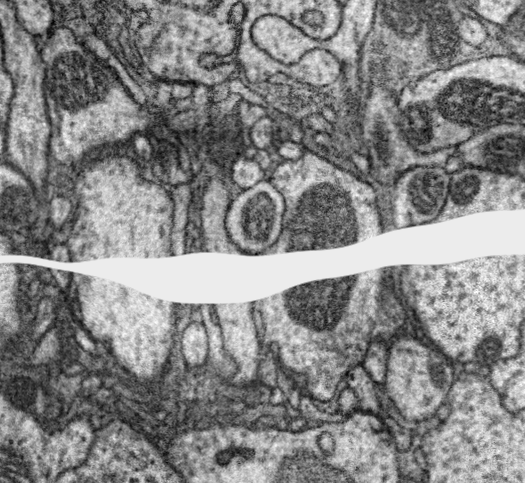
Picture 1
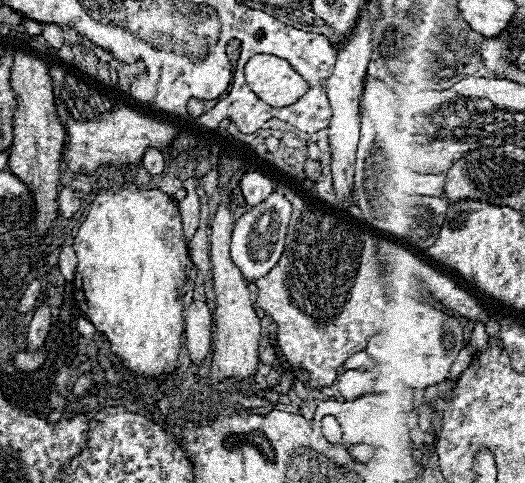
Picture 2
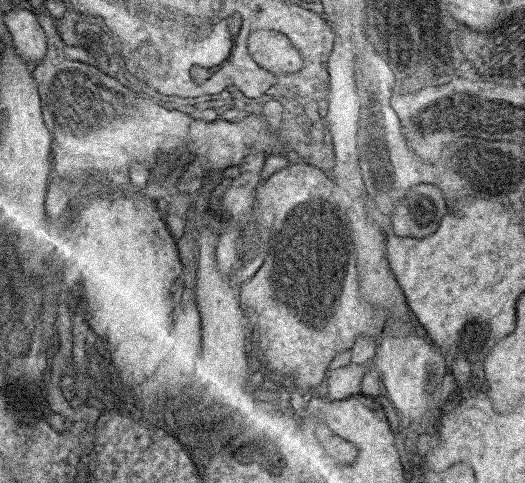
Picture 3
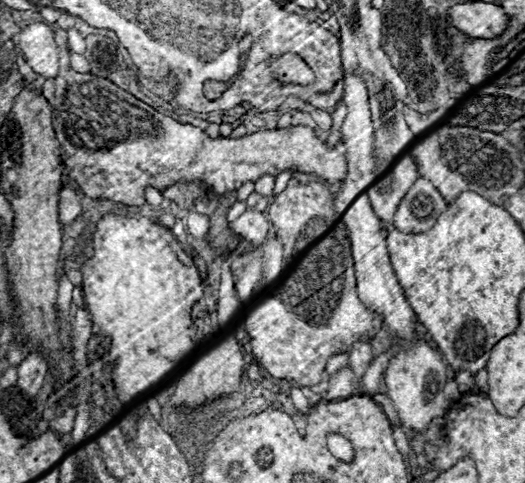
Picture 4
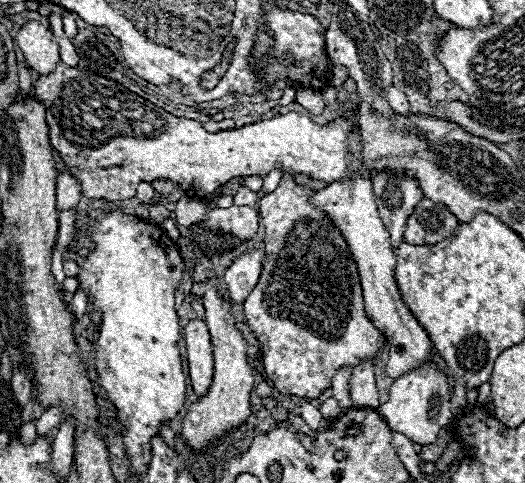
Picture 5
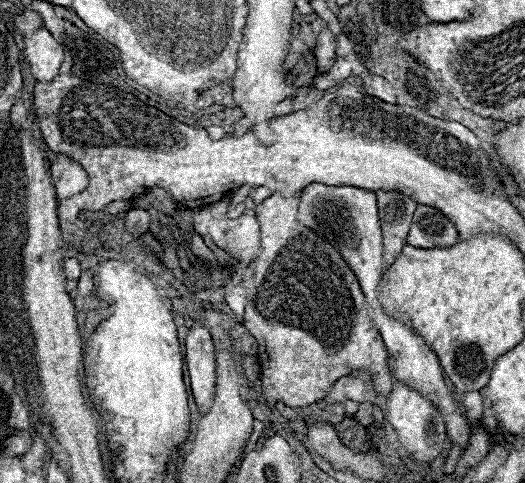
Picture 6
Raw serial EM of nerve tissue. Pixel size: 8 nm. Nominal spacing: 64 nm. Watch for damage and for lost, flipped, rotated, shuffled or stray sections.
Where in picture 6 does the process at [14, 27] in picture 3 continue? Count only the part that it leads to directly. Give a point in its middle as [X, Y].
[47, 56]

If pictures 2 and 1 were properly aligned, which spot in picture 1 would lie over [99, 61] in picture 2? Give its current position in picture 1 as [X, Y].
[107, 16]

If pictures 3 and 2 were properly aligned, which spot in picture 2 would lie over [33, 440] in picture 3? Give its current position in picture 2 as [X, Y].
[27, 439]

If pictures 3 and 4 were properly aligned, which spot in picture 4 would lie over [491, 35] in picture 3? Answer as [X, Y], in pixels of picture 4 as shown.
[505, 49]

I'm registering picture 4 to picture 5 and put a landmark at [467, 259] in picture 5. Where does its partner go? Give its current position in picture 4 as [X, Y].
[458, 248]

